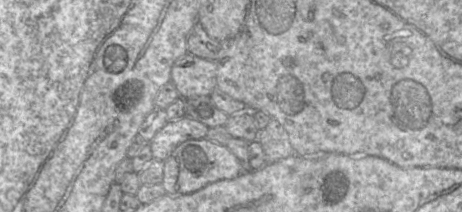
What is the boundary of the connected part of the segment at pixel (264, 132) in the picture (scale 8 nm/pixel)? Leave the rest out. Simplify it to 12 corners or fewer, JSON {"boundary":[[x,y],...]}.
{"boundary":[[272,119],[259,130],[266,164],[295,154],[284,127]]}

